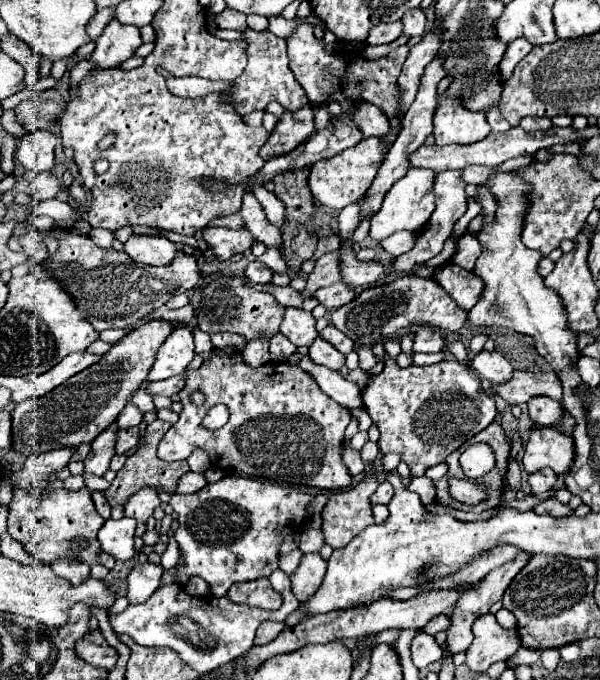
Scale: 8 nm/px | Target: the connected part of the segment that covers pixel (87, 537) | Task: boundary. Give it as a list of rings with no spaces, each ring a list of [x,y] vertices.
[[[65,488],[47,492],[39,510],[33,510],[33,496],[29,496],[29,492],[15,492],[7,520],[7,532],[11,534],[13,540],[21,542],[27,554],[39,564],[51,564],[51,560],[57,558],[73,558],[89,566],[103,564],[105,568],[111,570],[115,558],[101,552],[97,544],[97,530],[101,528],[103,522],[105,520],[97,514],[87,488],[81,488],[77,492]]]

